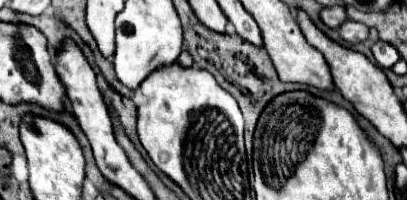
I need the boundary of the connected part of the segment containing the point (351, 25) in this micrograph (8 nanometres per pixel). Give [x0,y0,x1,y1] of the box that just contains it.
[339,20,369,44]

